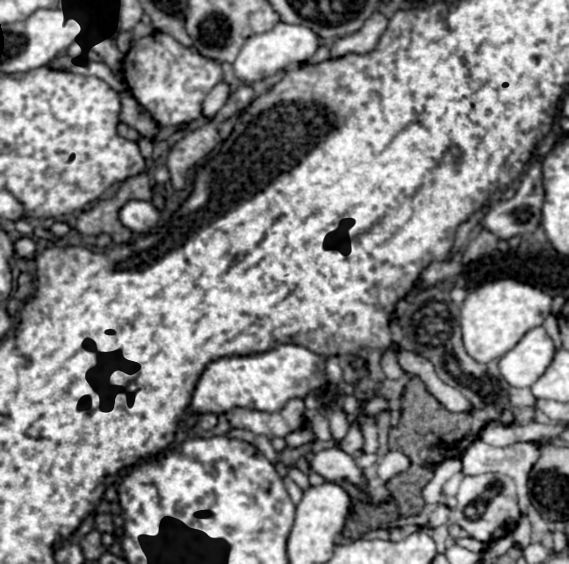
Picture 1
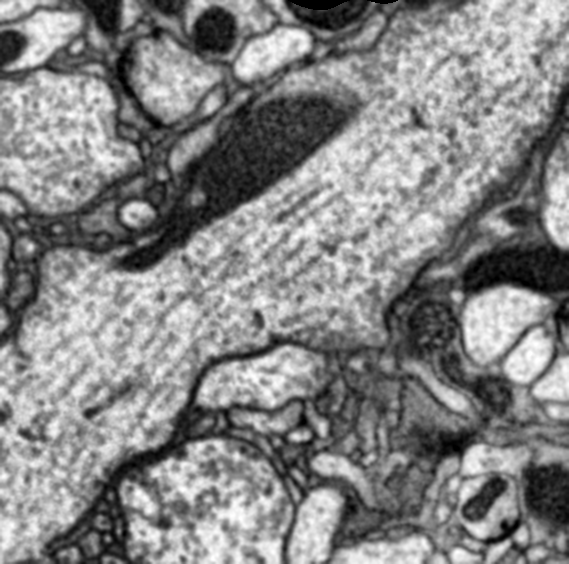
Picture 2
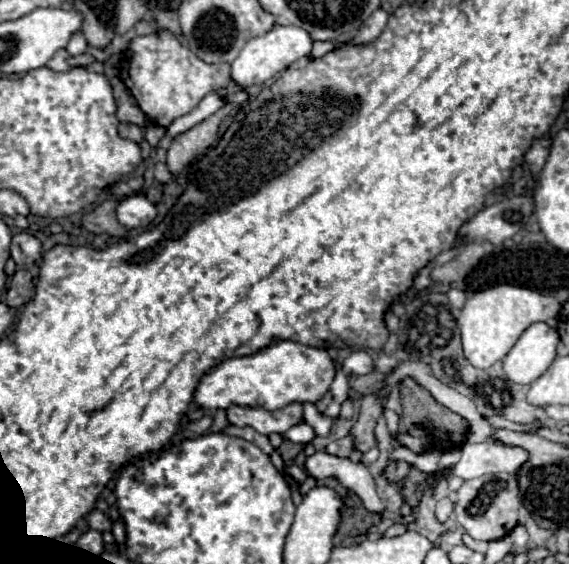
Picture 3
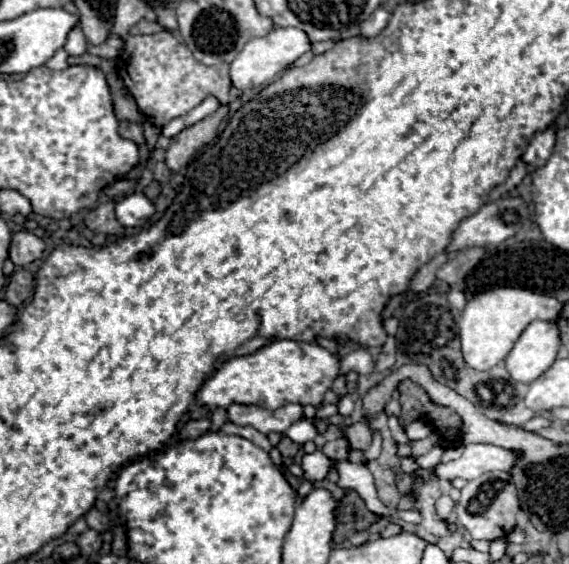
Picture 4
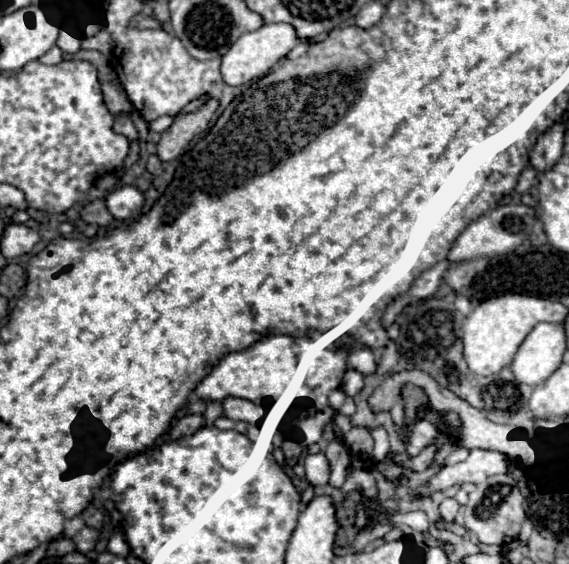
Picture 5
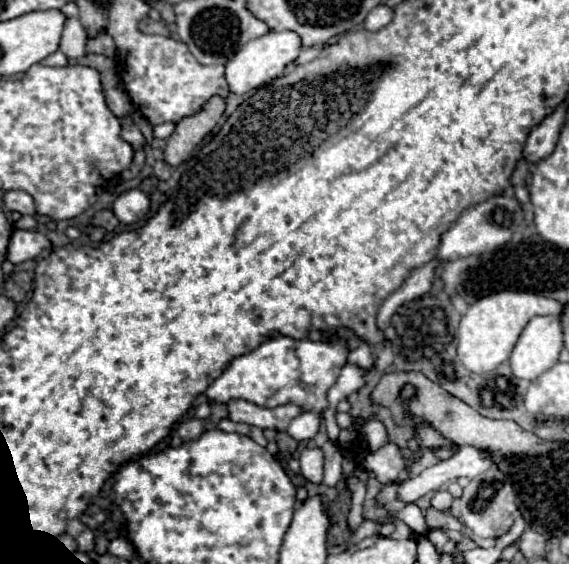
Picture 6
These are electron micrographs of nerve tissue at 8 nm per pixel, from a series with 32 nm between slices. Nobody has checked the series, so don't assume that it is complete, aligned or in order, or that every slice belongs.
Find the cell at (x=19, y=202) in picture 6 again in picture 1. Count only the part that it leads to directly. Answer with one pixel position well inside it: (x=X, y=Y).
(x=3, y=204)

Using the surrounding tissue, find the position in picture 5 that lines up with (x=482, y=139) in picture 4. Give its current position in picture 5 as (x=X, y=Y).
(x=476, y=134)

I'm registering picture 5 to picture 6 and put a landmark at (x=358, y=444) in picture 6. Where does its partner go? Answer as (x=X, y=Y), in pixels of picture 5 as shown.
(x=362, y=447)

